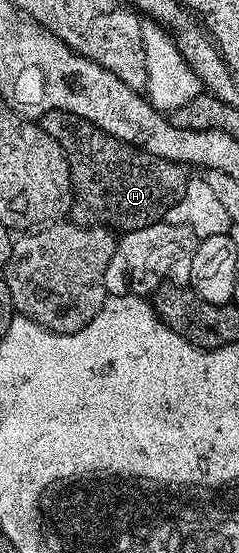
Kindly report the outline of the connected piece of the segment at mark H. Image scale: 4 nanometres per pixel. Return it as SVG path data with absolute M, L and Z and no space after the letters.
M62 109L47 111L39 119L39 124L43 131L47 131L47 135L51 135L51 139L55 139L55 143L59 143L67 159L73 188L73 206L69 209L68 216L74 225L104 225L106 229L121 233L151 227L164 222L167 211L183 198L183 193L187 190L191 177L186 166L151 155L147 150L127 143L123 139L115 139L115 135L95 127L95 123L71 111Z

